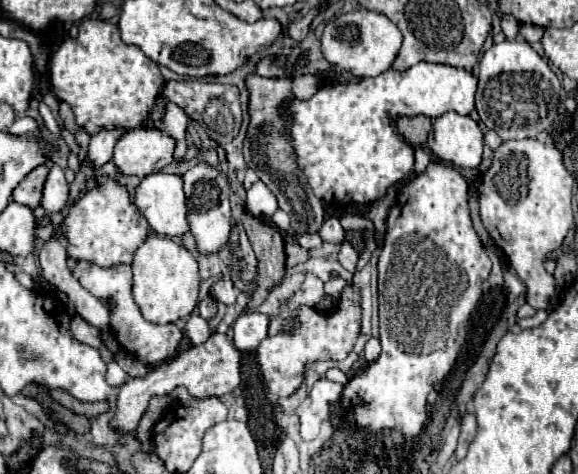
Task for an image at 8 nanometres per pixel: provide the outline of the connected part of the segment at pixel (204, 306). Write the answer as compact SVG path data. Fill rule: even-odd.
M204 297L204 299L198 303L198 309L200 309L200 315L202 315L206 321L212 319L212 317L216 315L216 311L218 311L216 301L214 301L212 297Z

